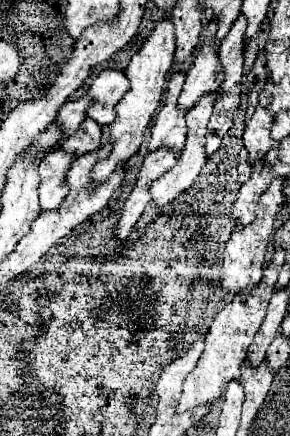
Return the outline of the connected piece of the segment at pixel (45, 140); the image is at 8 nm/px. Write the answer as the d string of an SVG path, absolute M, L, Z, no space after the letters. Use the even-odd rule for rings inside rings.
M48 126L34 142L32 142L32 146L40 146L40 150L46 150L46 148L52 148L58 140L60 140L60 130L58 130L58 126Z

